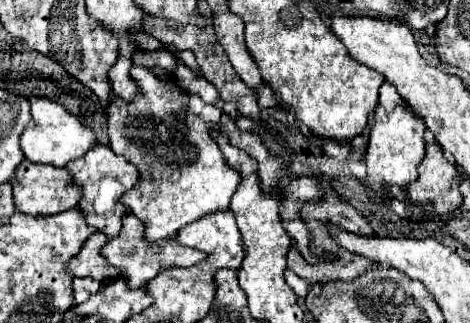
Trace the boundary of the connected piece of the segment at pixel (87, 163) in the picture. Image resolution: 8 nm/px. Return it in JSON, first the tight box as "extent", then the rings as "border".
{"extent":[67,144,139,238],"border":[[[95,144],[85,156],[71,160],[71,164],[67,164],[67,170],[73,174],[73,180],[83,186],[83,198],[79,202],[79,208],[87,224],[103,232],[107,238],[115,238],[121,230],[121,216],[129,214],[129,208],[125,208],[121,196],[133,186],[137,186],[139,180],[137,168],[123,160],[121,156],[117,156],[109,146]]]}

